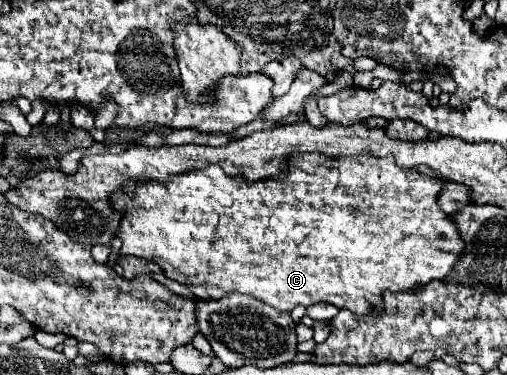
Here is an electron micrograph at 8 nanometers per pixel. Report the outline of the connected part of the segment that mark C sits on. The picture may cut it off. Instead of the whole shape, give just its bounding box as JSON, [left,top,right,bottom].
[114,153,464,315]

